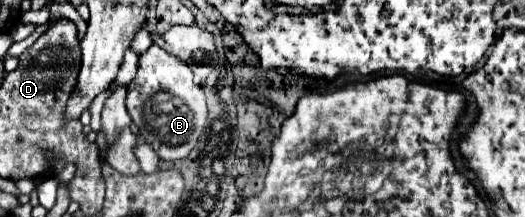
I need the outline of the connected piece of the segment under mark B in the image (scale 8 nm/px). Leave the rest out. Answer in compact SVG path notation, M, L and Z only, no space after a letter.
M151 45L139 57L137 75L129 83L127 111L133 123L139 127L139 135L153 145L163 161L185 159L205 131L207 121L205 95L193 81L191 69L183 61L163 51L159 45Z

